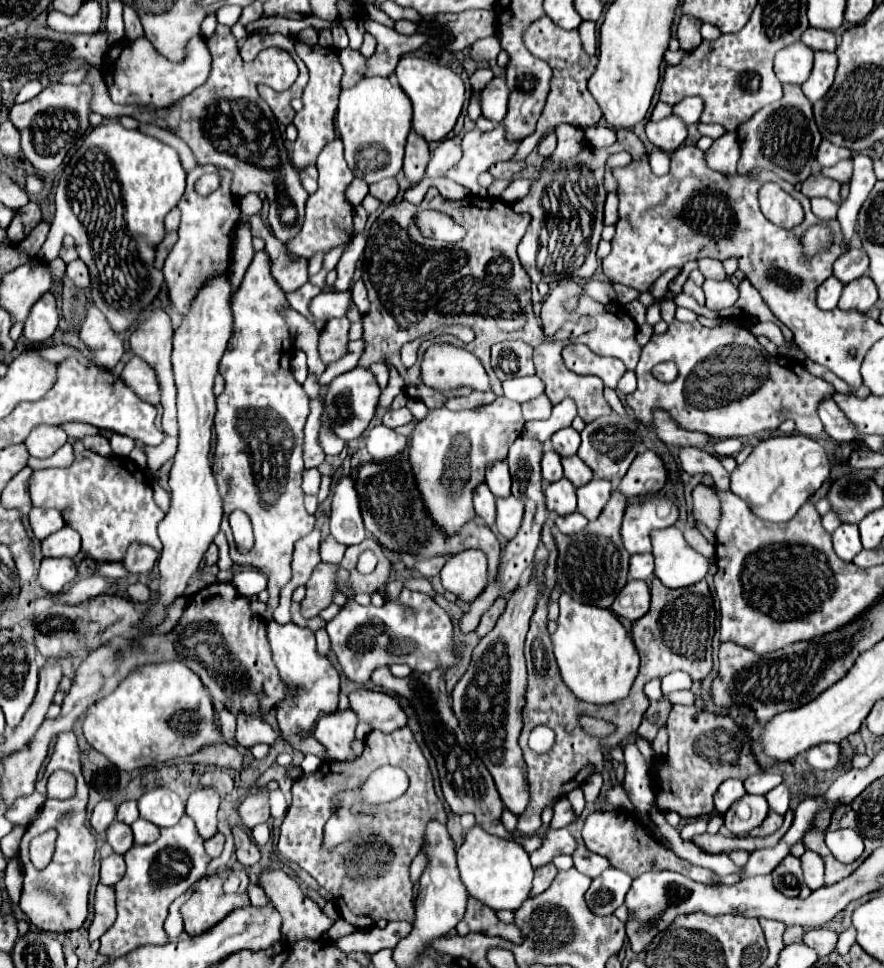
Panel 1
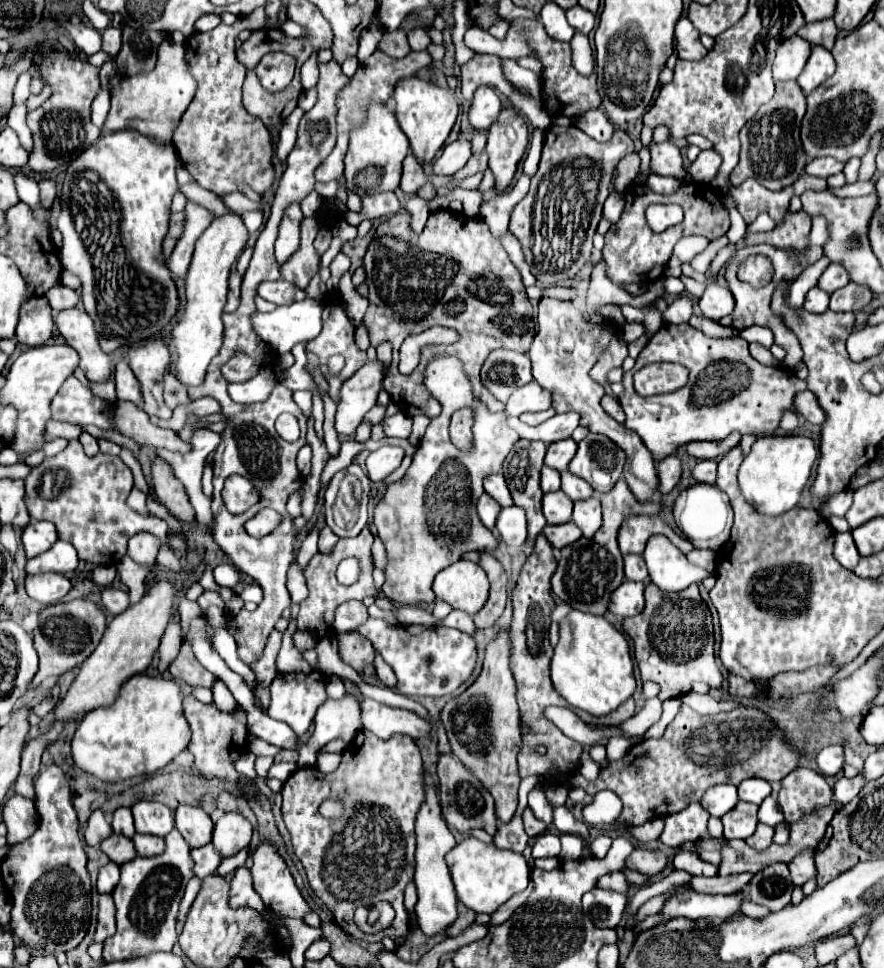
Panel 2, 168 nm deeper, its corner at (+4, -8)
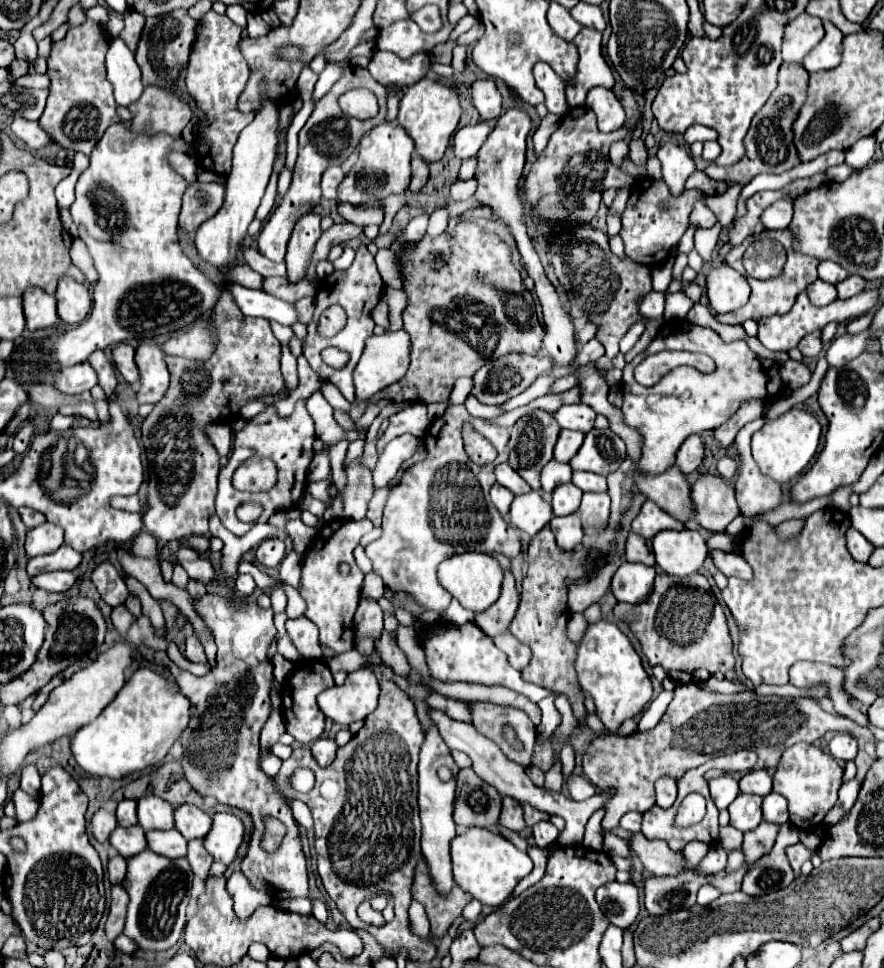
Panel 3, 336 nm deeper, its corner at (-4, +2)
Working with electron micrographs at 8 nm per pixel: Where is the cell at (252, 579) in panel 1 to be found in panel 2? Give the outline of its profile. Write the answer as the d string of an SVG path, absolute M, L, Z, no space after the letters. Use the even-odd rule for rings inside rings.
M246 583L244 587L238 589L238 595L242 601L252 601L252 603L262 601L262 589L256 583Z

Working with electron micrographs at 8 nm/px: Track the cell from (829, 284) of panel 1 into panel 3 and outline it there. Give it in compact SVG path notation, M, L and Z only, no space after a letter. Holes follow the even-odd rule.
M820 279L810 283L806 287L806 293L808 293L808 299L814 307L824 307L824 305L828 305L836 299L836 287L830 285L830 283L824 283Z

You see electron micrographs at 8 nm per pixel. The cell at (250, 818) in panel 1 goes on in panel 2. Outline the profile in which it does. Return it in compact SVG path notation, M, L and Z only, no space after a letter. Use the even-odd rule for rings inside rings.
M224 813L216 825L212 843L220 857L232 857L252 839L252 823L240 813Z

